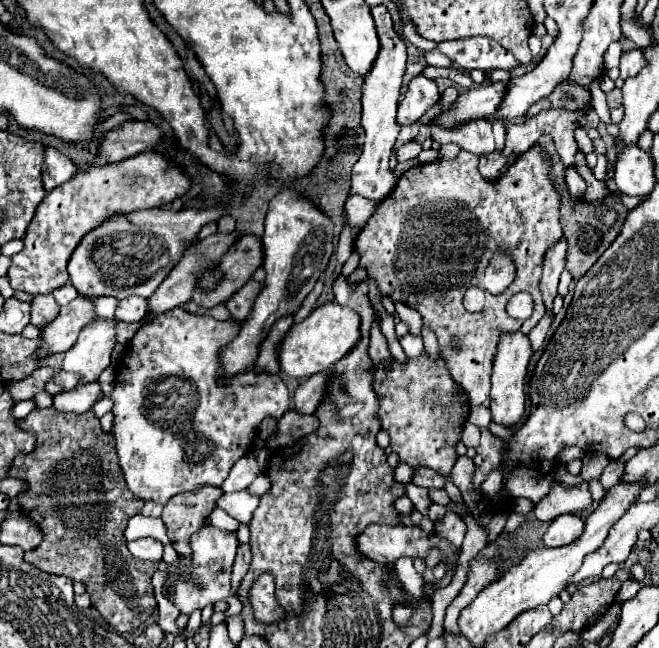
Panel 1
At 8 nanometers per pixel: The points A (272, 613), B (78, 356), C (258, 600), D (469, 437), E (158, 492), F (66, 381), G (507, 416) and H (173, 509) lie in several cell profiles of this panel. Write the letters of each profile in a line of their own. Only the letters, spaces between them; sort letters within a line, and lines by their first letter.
A C
B
D
E
F
G
H

